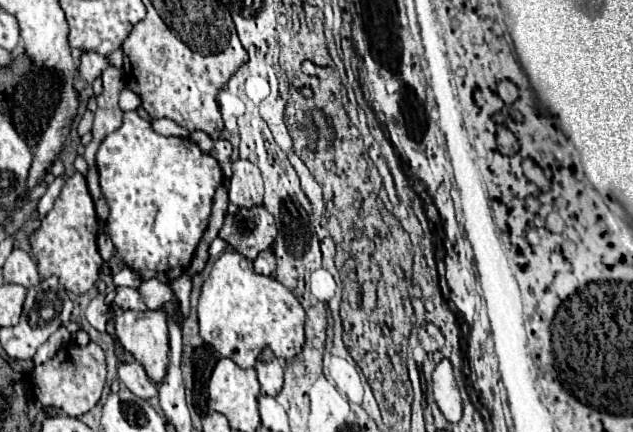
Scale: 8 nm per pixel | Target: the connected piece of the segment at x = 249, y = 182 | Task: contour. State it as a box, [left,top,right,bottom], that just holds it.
[229,161,264,207]

